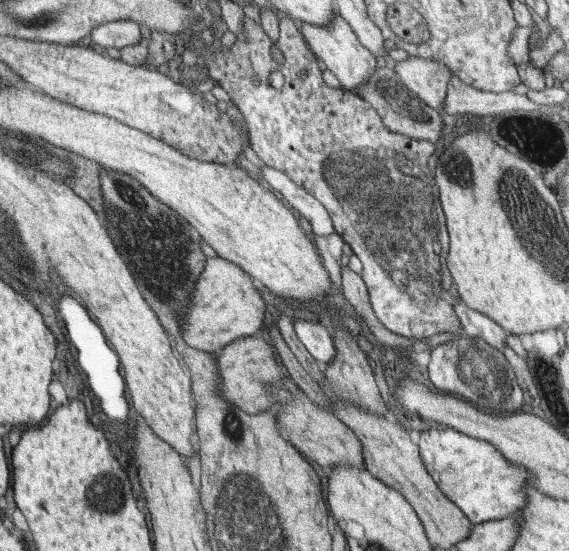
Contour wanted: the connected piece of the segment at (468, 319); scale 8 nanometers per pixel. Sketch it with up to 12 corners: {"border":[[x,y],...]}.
{"border":[[460,296],[454,310],[468,338],[502,348],[509,334]]}

